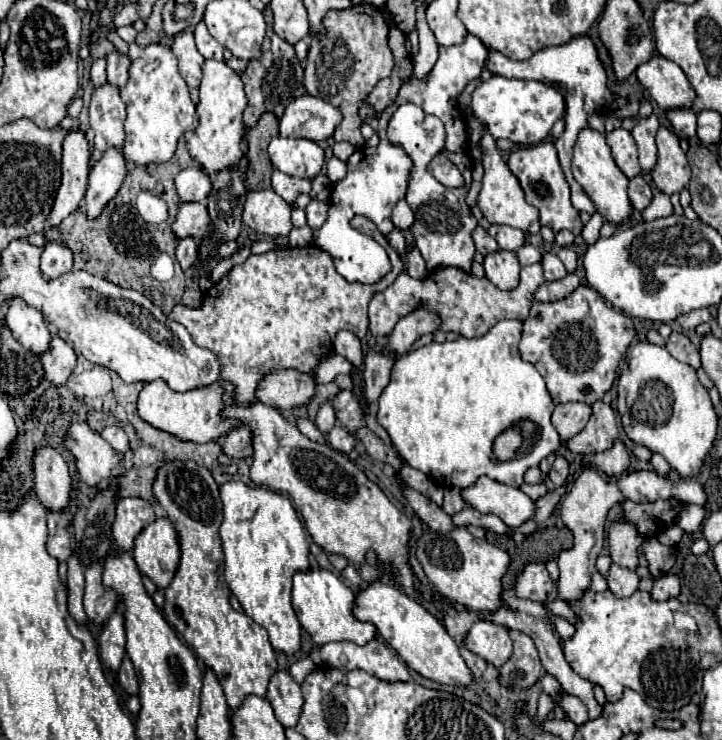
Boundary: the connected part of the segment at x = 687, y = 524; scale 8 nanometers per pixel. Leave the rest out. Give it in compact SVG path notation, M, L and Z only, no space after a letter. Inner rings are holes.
M686 504L686 506L682 506L682 510L680 510L678 518L676 518L676 524L678 524L684 532L692 534L692 532L696 532L696 530L702 526L704 516L706 516L706 512L704 512L702 506Z

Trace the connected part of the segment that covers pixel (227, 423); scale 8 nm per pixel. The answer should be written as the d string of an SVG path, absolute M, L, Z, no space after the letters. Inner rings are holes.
M154 380L144 384L138 398L138 412L148 424L170 432L180 440L192 442L218 440L232 428L240 426L238 420L222 420L222 408L222 384L212 384L210 388L192 388L190 392L174 392L164 380Z

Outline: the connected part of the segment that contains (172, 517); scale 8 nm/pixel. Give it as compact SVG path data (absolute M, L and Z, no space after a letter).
M172 460L158 468L156 480L154 480L154 496L158 504L164 508L166 518L174 524L178 532L178 546L180 546L180 564L174 580L164 590L164 618L168 624L176 630L176 634L196 652L196 656L202 658L206 666L210 666L226 694L226 702L230 710L236 710L244 696L256 694L264 696L268 688L268 680L272 672L276 670L276 656L272 644L268 644L268 632L256 624L250 616L244 612L236 612L230 606L230 588L222 576L222 562L224 554L220 548L220 536L218 528L222 524L222 502L218 494L218 484L214 482L208 468L198 466L194 460Z

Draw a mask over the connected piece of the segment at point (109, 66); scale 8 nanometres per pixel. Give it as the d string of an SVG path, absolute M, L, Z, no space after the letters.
M112 52L106 56L106 72L108 72L108 82L118 86L120 90L126 86L128 82L128 66L130 66L130 58L120 54L120 52Z

